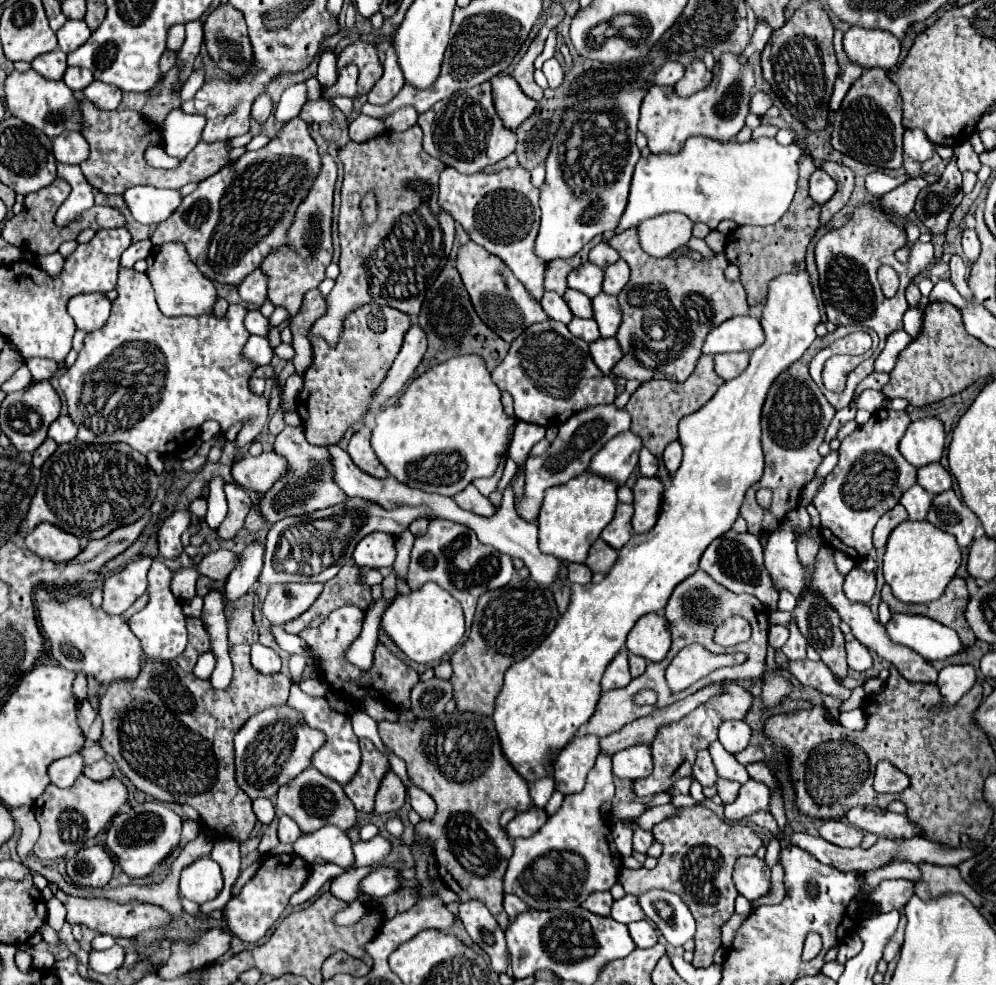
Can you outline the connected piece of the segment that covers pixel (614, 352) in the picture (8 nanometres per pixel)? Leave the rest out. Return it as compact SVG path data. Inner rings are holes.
M600 338L590 344L590 354L592 354L592 360L596 362L596 366L604 374L610 374L614 364L622 356L622 350L620 350L620 344L616 338Z

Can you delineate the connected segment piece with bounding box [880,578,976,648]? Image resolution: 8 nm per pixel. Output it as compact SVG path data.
M954 578L948 584L948 588L944 590L944 594L940 596L940 600L934 600L932 604L900 604L900 600L896 600L892 596L892 592L886 588L886 584L882 586L880 596L882 596L882 602L888 604L892 614L902 612L902 614L928 616L928 618L932 618L932 620L956 630L966 648L974 646L976 636L974 636L972 628L968 626L968 622L964 618L964 610L966 610L968 596L970 596L968 590L966 590L966 580Z

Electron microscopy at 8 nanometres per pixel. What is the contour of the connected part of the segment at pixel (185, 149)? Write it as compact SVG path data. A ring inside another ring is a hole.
M172 110L164 120L164 146L168 156L184 158L200 140L206 118L200 114L184 114L182 110Z

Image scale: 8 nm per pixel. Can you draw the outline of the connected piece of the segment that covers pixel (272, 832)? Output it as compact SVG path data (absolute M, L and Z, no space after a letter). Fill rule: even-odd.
M276 810L276 818L274 818L274 820L266 826L264 836L262 836L262 840L260 840L260 846L258 846L258 852L260 852L260 854L268 854L268 852L272 852L272 850L280 844L278 834L276 834L276 828L278 828L278 818L280 818L280 812Z

